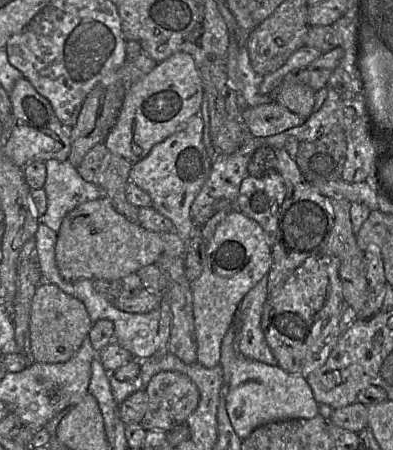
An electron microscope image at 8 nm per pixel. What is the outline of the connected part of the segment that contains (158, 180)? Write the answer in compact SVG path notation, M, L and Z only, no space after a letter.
M198 113L182 129L154 145L145 158L132 163L129 172L130 181L149 194L151 207L172 221L182 240L194 234L191 205L209 177L214 157L204 146L203 128L203 119Z

